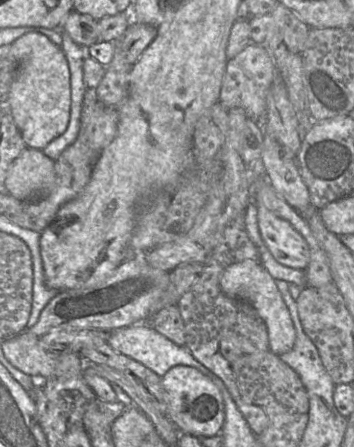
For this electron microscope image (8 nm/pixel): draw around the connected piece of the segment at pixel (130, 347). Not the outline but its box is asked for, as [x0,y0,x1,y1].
[107,322,203,377]

